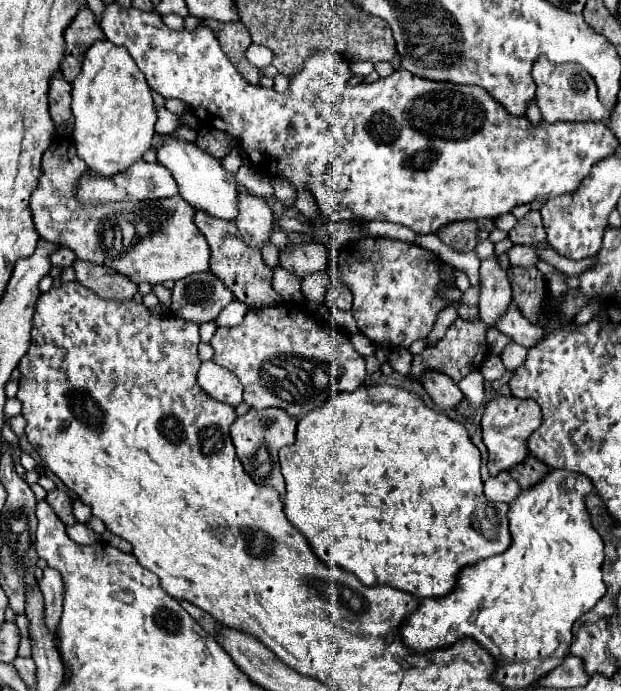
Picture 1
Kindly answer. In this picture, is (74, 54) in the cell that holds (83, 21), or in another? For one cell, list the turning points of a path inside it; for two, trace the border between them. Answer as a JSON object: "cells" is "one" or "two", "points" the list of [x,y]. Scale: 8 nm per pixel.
{"cells":"one","points":[[75,29]]}

